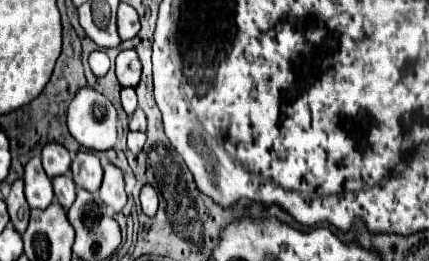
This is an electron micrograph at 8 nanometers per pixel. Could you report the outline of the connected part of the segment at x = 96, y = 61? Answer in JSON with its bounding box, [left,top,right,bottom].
[89,51,109,77]

